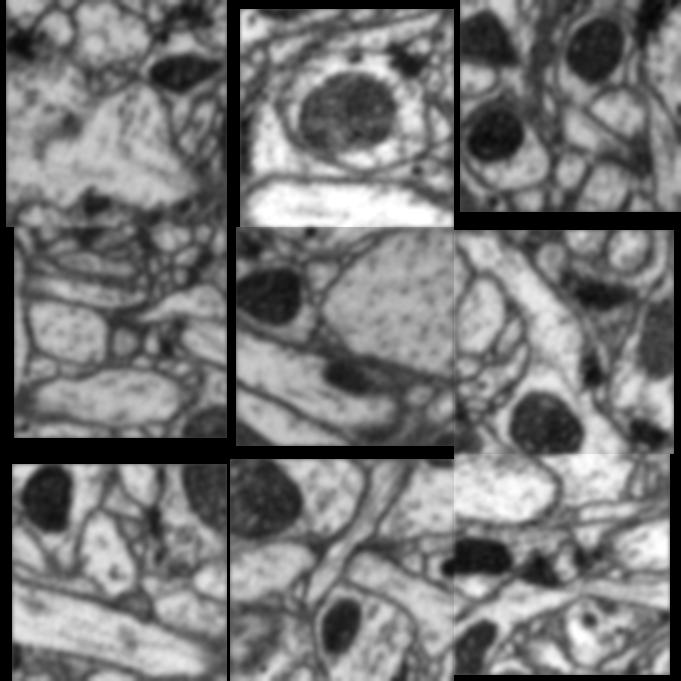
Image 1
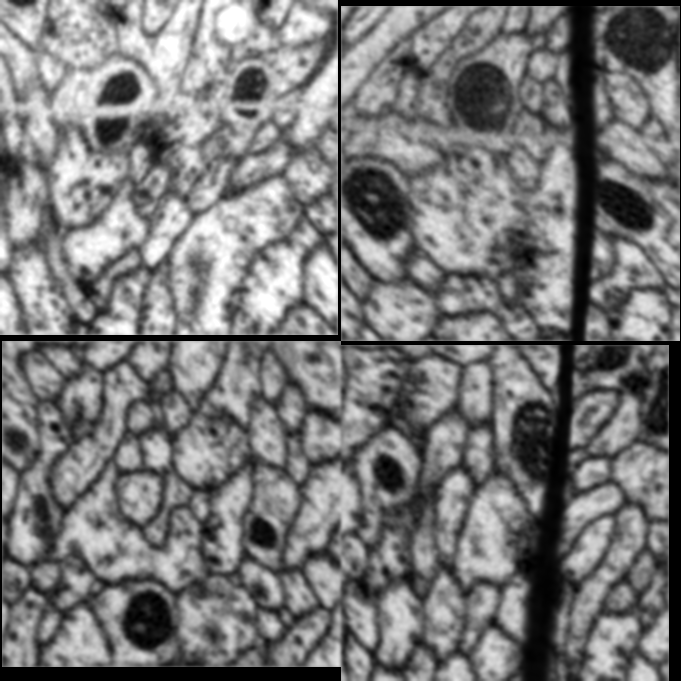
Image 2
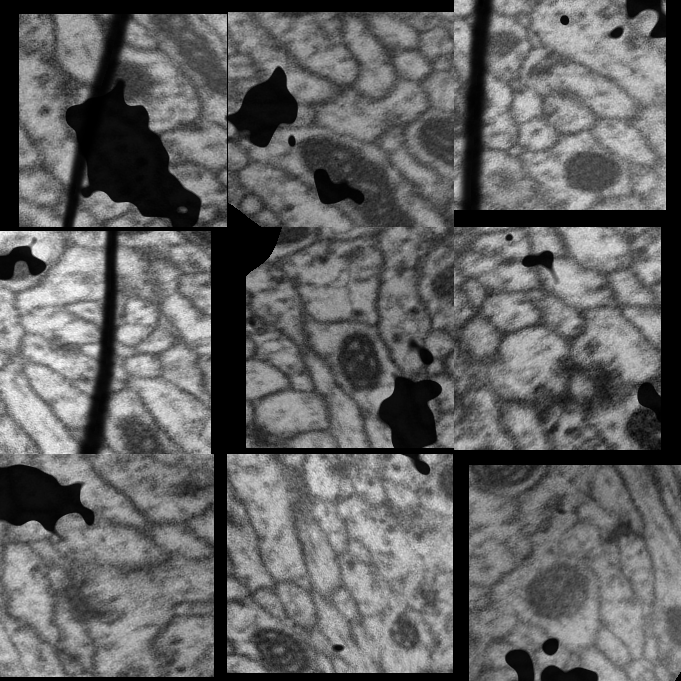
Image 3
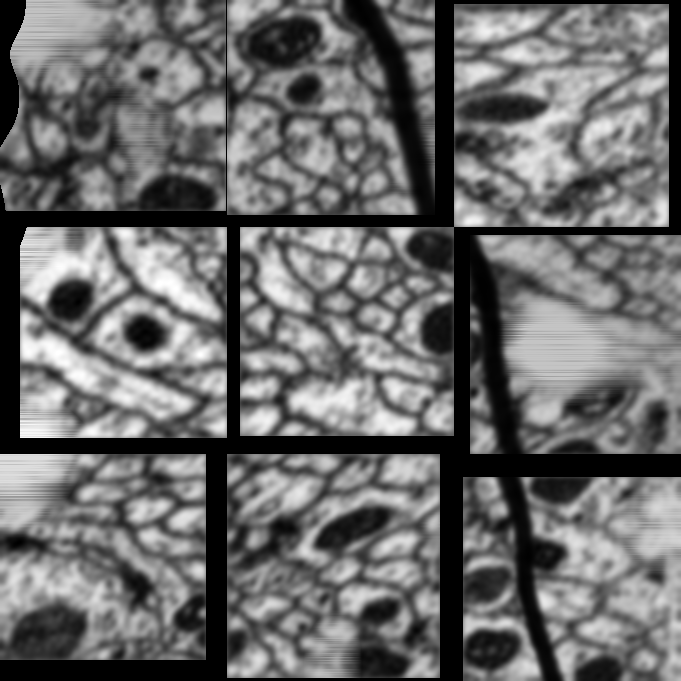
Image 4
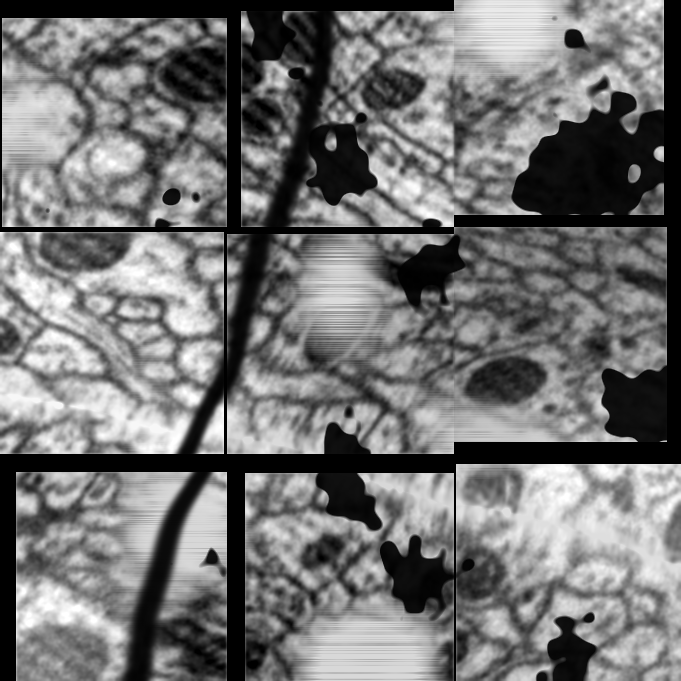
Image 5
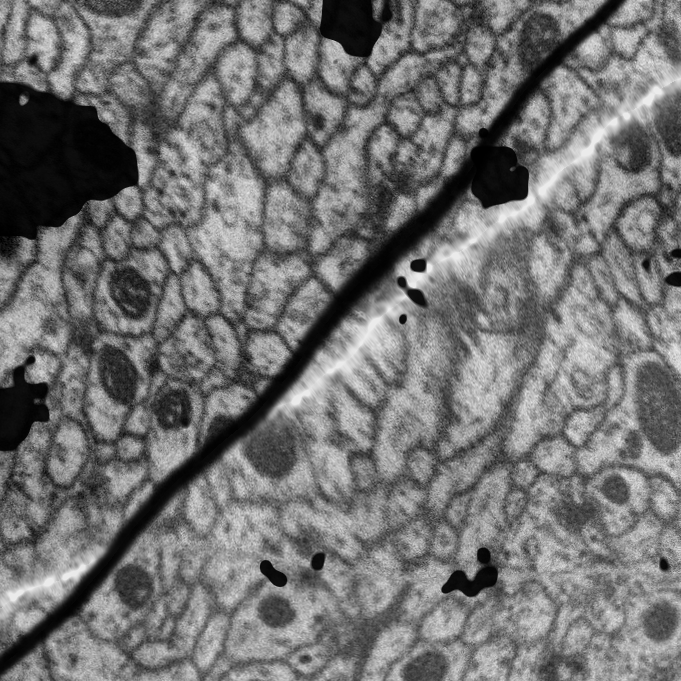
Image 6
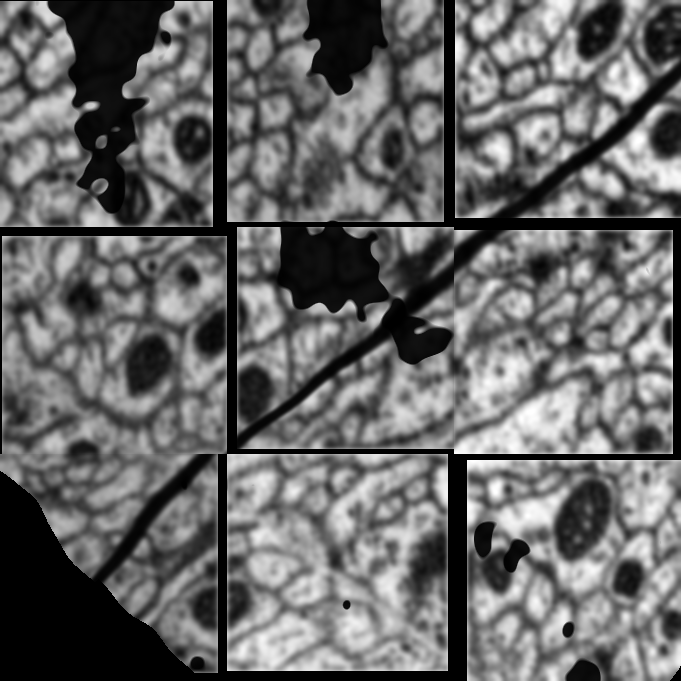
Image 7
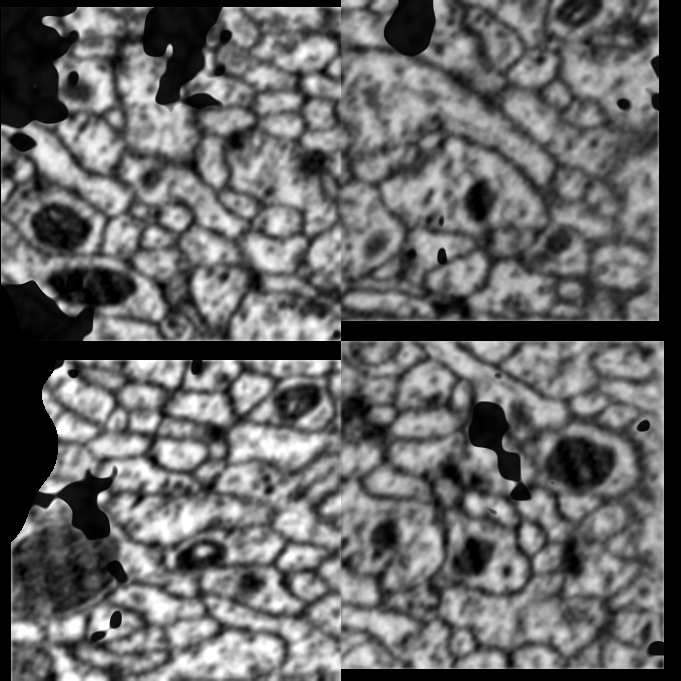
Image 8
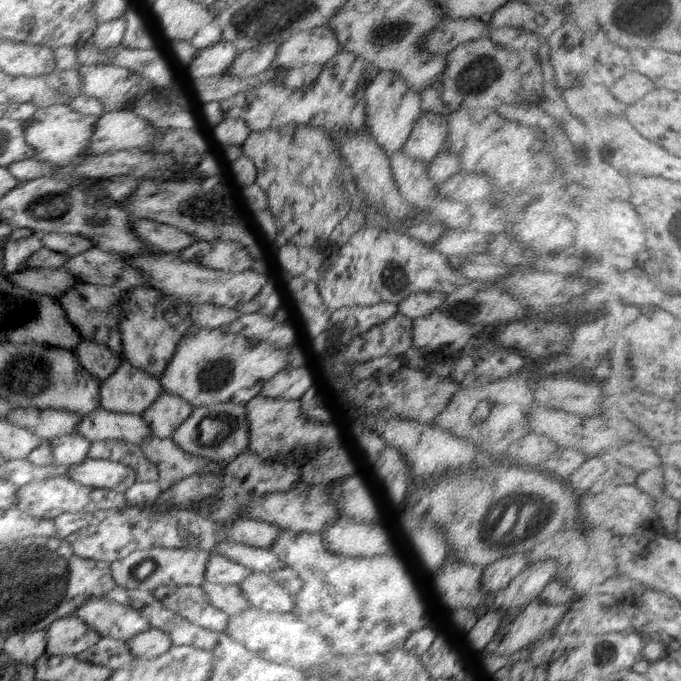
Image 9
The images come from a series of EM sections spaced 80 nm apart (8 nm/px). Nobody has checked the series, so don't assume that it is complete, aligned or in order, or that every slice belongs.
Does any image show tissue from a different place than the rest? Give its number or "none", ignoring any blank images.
1

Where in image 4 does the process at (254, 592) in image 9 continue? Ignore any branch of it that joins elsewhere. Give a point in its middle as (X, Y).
(341, 632)

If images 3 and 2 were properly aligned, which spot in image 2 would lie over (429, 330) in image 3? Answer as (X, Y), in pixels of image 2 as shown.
(264, 642)

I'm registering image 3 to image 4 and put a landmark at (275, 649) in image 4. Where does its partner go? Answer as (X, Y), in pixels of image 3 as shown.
(364, 68)

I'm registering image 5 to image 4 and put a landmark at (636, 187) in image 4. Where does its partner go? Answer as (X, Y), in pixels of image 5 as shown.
(504, 124)

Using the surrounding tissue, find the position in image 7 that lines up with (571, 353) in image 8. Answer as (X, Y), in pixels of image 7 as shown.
(257, 408)

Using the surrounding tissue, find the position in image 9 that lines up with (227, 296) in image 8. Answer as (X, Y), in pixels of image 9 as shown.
(158, 323)

